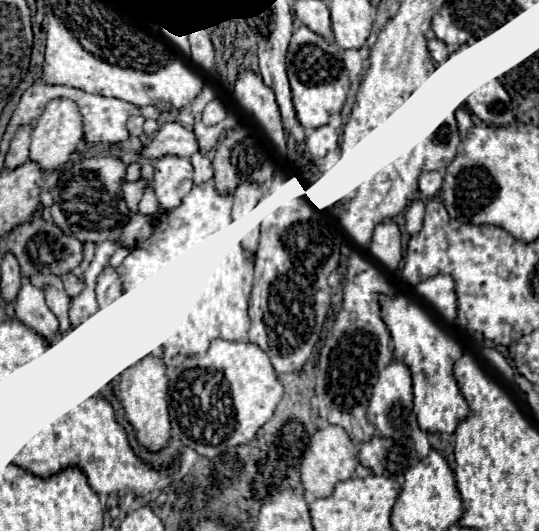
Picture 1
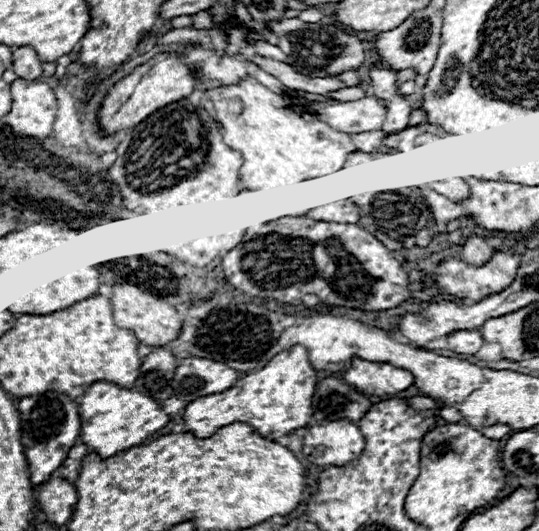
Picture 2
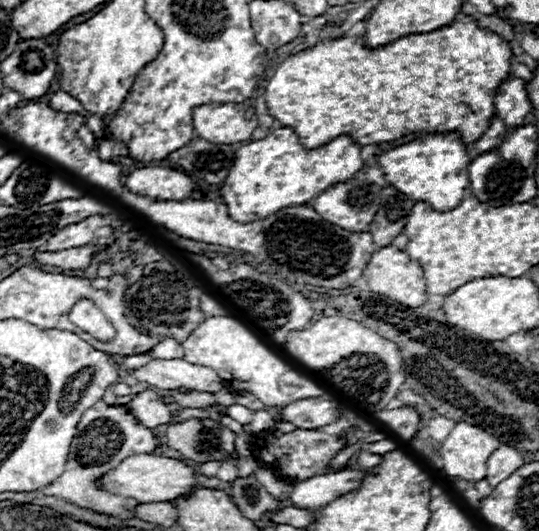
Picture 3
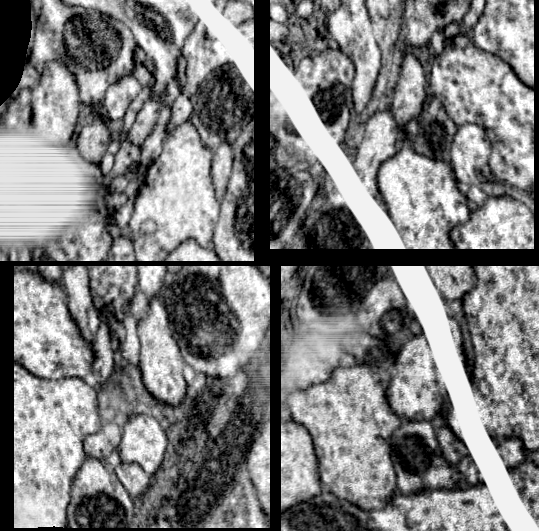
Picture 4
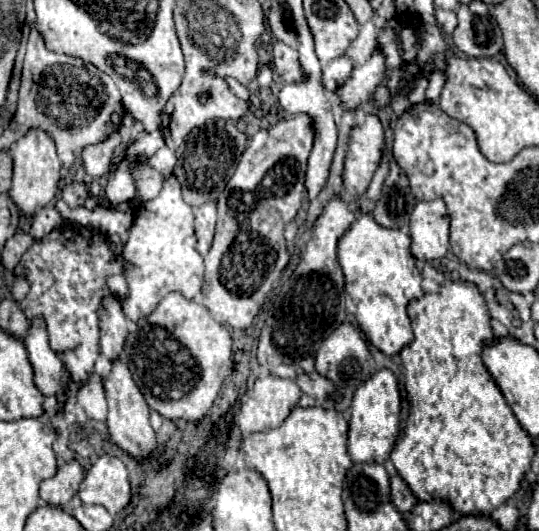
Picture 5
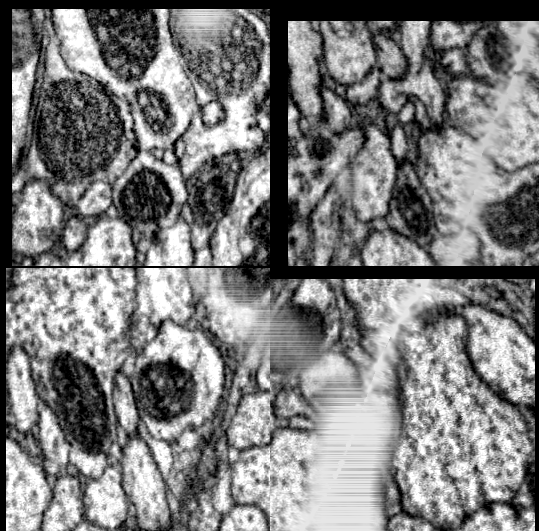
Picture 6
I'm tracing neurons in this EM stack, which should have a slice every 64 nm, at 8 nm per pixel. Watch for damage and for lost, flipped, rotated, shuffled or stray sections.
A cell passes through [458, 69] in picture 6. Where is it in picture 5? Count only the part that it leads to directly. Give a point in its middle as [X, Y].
[446, 20]

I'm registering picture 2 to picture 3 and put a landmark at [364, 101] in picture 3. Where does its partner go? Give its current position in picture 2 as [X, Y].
[195, 463]

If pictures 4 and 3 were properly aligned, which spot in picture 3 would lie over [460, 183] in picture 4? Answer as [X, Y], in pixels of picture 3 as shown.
[254, 135]

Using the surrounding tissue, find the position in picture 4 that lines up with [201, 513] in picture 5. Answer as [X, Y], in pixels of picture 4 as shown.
[235, 474]

